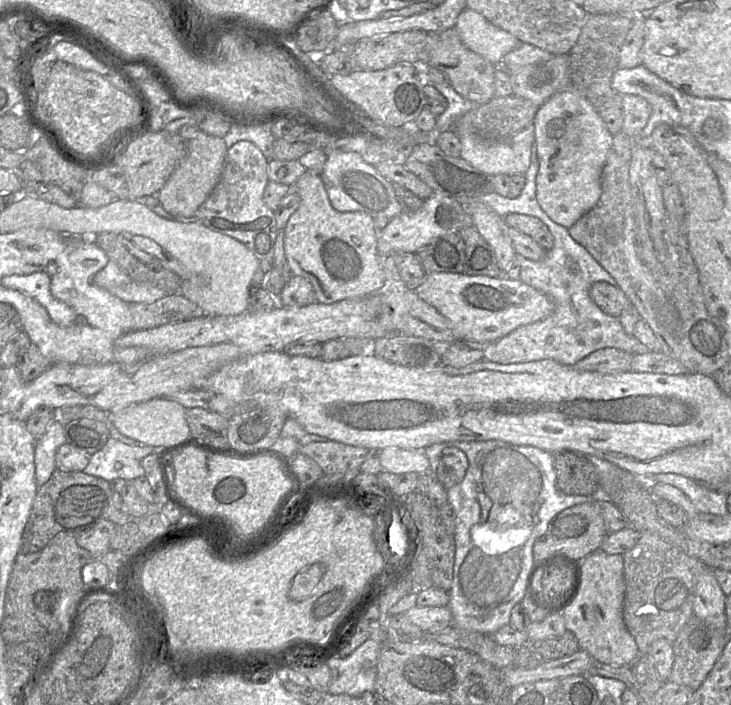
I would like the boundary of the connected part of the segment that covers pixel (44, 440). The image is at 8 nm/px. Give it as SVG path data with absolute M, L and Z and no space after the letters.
M52 421L45 433L36 440L34 463L38 487L48 481L56 469L56 452L65 442L64 425L59 421Z

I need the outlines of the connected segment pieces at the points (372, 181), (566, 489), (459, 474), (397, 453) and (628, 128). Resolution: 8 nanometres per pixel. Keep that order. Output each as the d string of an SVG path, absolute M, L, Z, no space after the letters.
M333 151L327 156L320 176L325 184L330 202L337 211L361 211L374 219L386 217L389 220L405 211L396 197L394 184L382 176L374 166L367 163L358 153Z
M571 450L553 453L556 488L565 495L591 495L599 490L599 477L588 455Z
M446 447L440 455L436 470L436 480L445 489L459 484L468 469L468 459L463 451L456 447Z
M389 446L381 452L381 465L385 471L402 474L430 472L430 463L424 448L403 449Z
M622 95L623 124L622 131L630 138L641 136L641 132L648 122L651 106L641 96Z

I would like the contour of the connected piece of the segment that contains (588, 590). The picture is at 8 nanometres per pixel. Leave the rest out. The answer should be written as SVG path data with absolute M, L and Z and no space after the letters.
M597 550L582 560L582 581L574 601L564 610L566 629L572 632L578 640L580 650L588 652L595 660L612 666L629 666L639 655L634 637L628 631L624 618L624 560L621 554L606 554Z

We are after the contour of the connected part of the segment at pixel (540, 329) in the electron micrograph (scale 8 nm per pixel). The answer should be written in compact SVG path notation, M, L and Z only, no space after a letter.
M534 142L531 152L531 163L524 174L526 183L521 194L517 198L509 199L496 192L492 192L484 196L483 203L503 218L509 214L523 214L536 217L547 226L554 238L554 245L550 250L546 251L545 257L540 261L531 261L516 254L514 259L520 264L520 281L548 296L554 304L554 311L540 321L521 326L505 337L488 343L484 350L483 360L499 364L515 364L552 359L562 365L573 366L592 352L604 348L616 348L632 355L641 355L649 352L649 349L633 335L628 335L624 332L619 318L604 313L591 299L589 290L594 283L607 282L614 286L617 286L617 283L585 248L572 239L568 233L568 229L553 222L541 209L536 197L536 176L538 169L539 161Z

